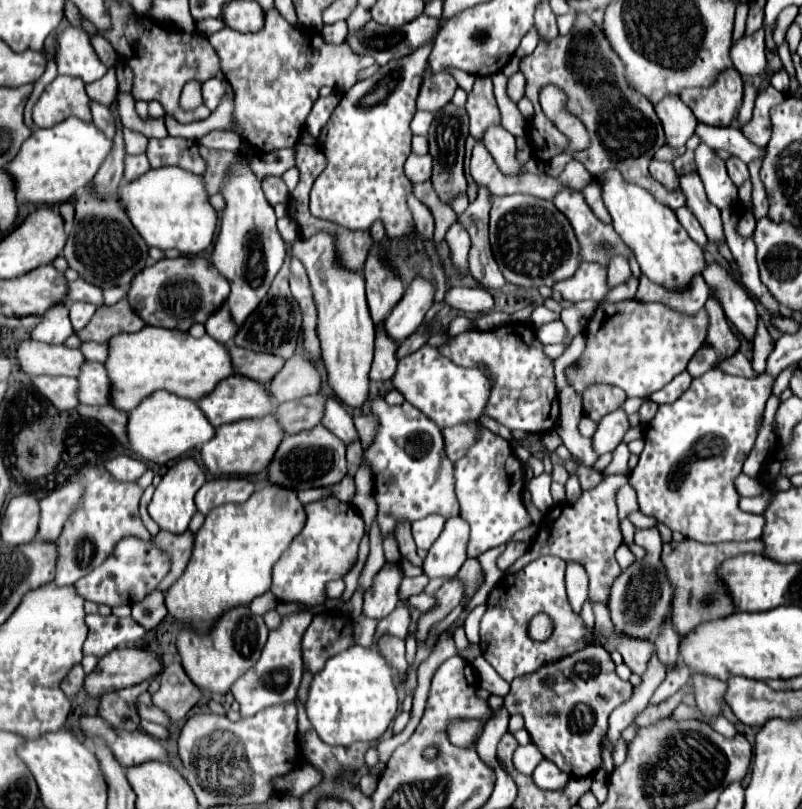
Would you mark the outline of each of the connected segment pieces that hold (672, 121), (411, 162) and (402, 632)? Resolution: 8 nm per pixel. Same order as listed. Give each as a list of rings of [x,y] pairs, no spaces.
[[[664,96],[660,102],[654,104],[654,110],[658,118],[662,120],[664,132],[666,132],[666,144],[668,146],[684,146],[686,140],[694,134],[698,122],[692,110],[680,100],[680,96]]]
[[[410,154],[406,162],[406,174],[412,182],[424,182],[432,176],[432,156],[420,156],[420,154]]]
[[[396,606],[392,614],[388,614],[384,620],[378,622],[376,628],[376,638],[382,634],[392,634],[392,636],[408,636],[408,626],[410,626],[410,612],[406,606]]]

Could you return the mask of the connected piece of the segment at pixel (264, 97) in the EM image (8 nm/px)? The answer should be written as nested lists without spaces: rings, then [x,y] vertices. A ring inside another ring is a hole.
[[[276,8],[266,12],[266,24],[260,32],[242,34],[222,28],[208,36],[208,42],[216,50],[222,74],[234,90],[238,128],[248,142],[260,142],[262,152],[294,146],[312,104],[318,100],[318,90],[330,86],[346,92],[358,82],[358,72],[374,64],[372,56],[356,54],[346,42],[328,44],[314,30],[288,24]]]

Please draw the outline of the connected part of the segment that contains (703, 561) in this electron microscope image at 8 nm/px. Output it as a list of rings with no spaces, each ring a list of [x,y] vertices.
[[[684,540],[680,544],[676,542],[664,544],[662,562],[668,570],[668,578],[672,586],[676,588],[674,606],[672,606],[672,624],[676,626],[680,636],[688,634],[702,622],[718,620],[734,612],[732,600],[724,590],[724,584],[716,578],[716,566],[720,566],[720,562],[736,554],[744,554],[744,552],[762,554],[762,550],[764,550],[762,540],[752,540],[744,544],[700,544],[696,540]]]

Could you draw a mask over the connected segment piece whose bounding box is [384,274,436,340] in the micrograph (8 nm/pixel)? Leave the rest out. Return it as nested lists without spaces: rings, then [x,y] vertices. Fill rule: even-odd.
[[[416,274],[412,284],[406,288],[402,300],[394,306],[394,310],[386,318],[386,332],[394,340],[404,340],[410,334],[414,334],[422,322],[426,312],[434,304],[436,288],[432,282],[428,282],[424,276]]]

